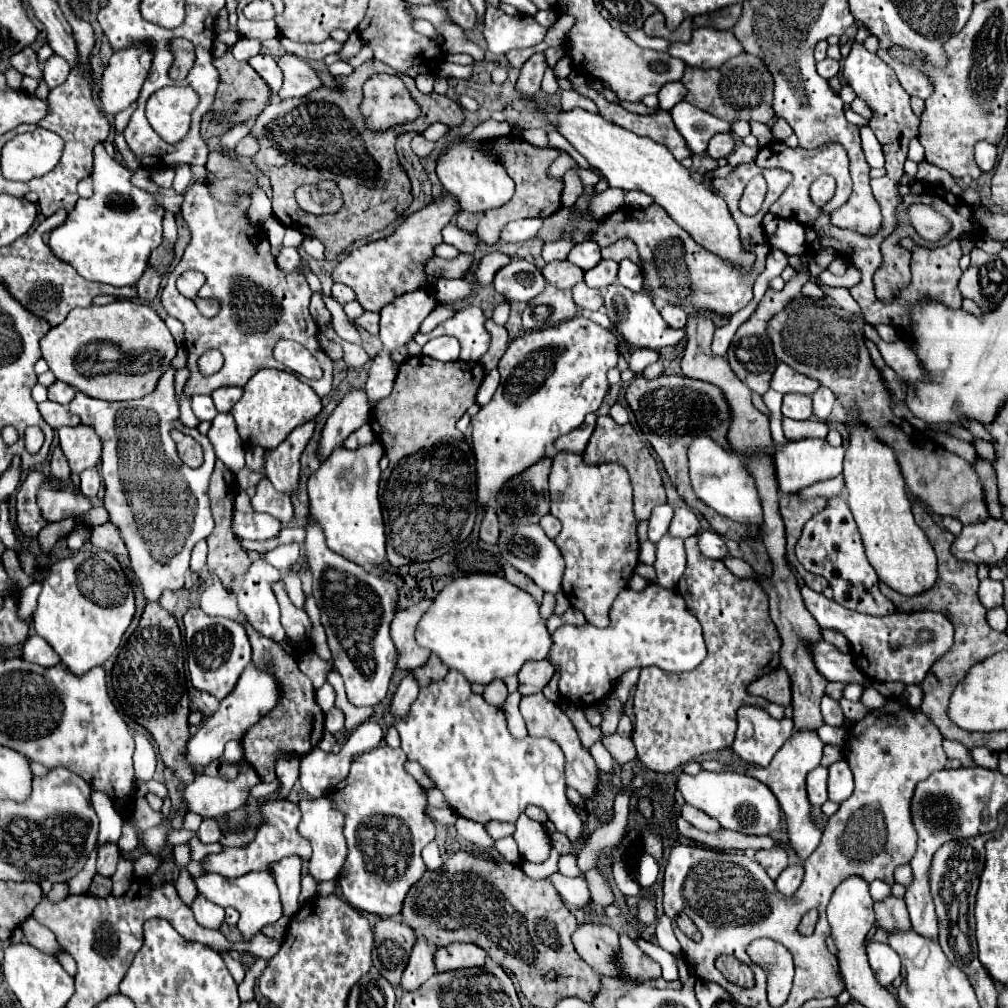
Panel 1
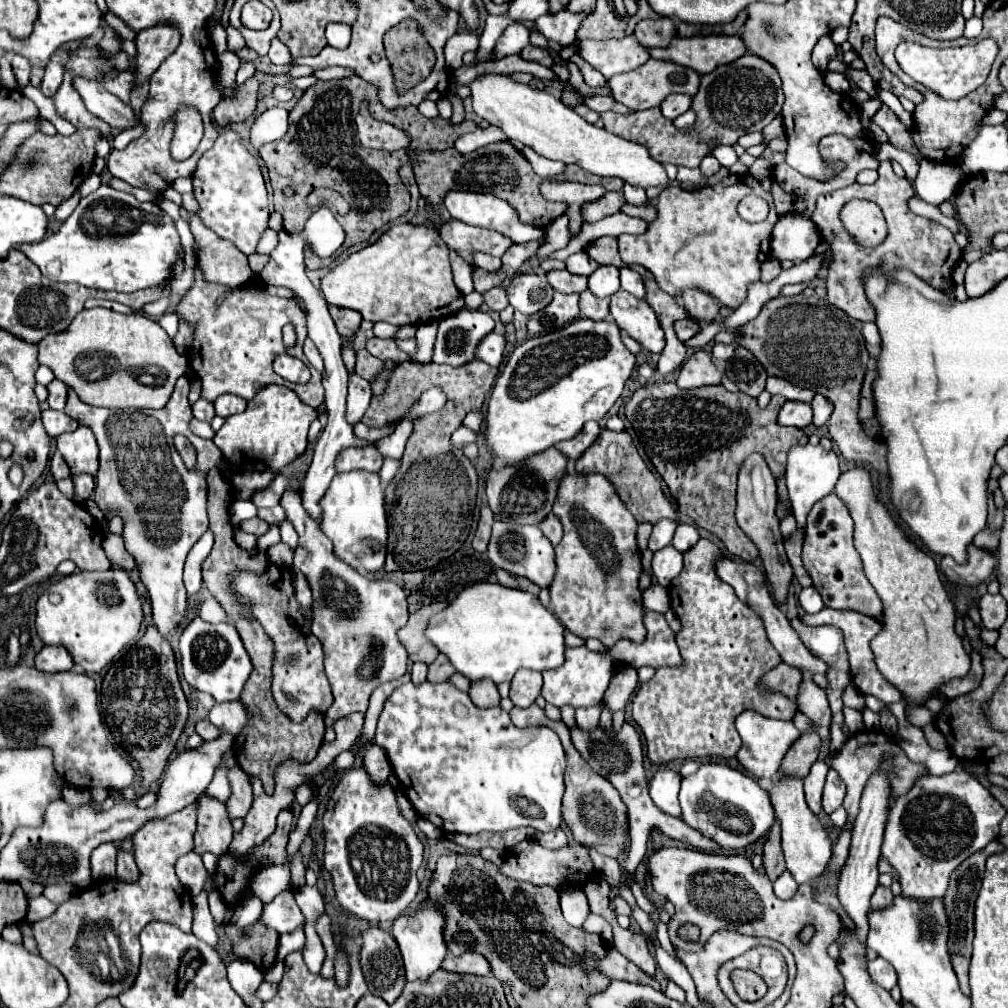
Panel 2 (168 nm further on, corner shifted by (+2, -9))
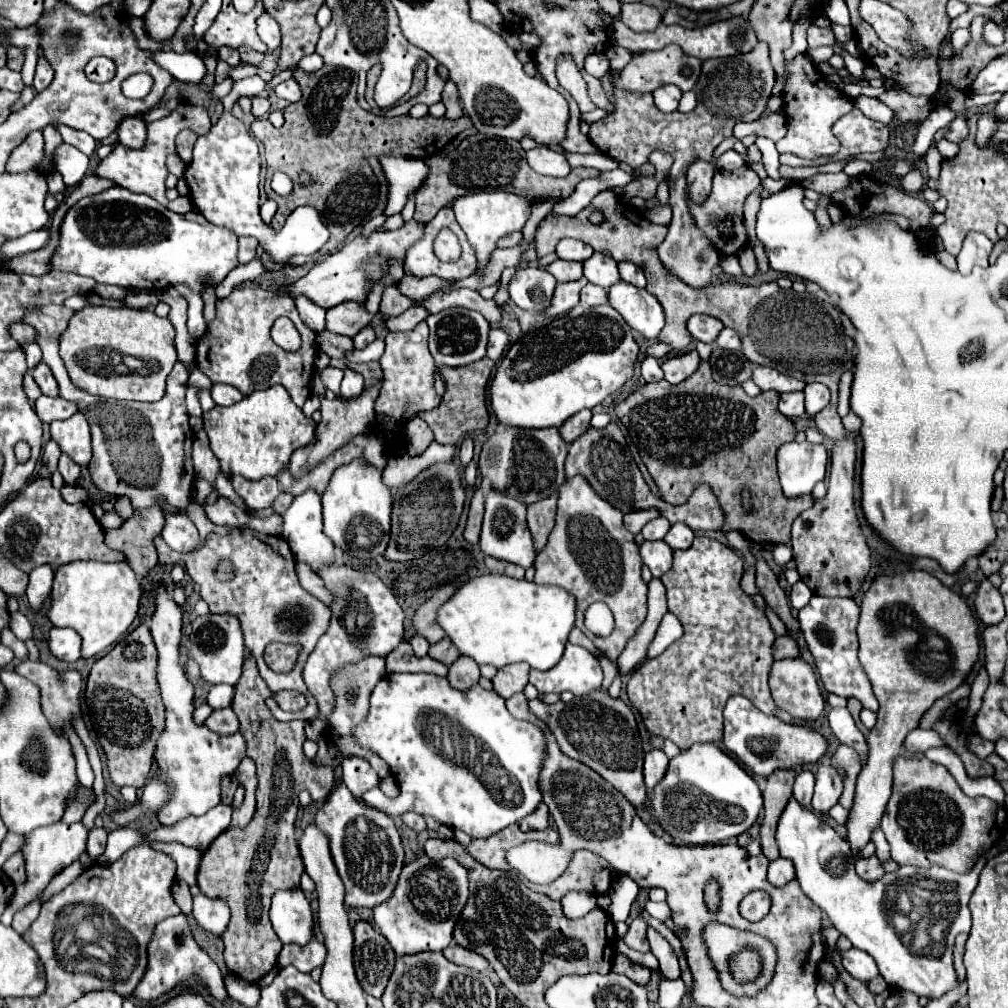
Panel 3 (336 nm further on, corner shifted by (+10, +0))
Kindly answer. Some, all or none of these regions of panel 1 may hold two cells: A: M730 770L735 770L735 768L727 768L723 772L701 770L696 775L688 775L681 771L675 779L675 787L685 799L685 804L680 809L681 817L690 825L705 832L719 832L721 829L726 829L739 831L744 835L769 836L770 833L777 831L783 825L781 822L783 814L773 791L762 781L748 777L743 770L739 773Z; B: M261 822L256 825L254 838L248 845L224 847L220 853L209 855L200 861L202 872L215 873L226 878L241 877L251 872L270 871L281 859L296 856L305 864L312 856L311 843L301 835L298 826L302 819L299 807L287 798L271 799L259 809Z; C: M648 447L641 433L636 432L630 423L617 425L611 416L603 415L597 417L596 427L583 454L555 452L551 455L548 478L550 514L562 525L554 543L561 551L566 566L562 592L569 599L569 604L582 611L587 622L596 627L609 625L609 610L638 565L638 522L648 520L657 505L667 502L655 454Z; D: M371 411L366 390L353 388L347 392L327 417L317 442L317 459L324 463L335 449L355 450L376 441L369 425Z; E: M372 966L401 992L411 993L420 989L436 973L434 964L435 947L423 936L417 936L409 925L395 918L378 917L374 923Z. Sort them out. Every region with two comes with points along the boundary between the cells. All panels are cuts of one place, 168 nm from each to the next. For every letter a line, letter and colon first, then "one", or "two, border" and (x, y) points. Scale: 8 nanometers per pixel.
A: two, border (685, 804), (691, 804), (708, 814), (722, 828)
B: one
C: two, border (582, 454), (588, 464), (612, 461), (626, 470), (637, 522)
D: two, border (368, 422), (359, 426), (343, 442), (344, 447)
E: two, border (418, 936), (403, 968), (399, 988)

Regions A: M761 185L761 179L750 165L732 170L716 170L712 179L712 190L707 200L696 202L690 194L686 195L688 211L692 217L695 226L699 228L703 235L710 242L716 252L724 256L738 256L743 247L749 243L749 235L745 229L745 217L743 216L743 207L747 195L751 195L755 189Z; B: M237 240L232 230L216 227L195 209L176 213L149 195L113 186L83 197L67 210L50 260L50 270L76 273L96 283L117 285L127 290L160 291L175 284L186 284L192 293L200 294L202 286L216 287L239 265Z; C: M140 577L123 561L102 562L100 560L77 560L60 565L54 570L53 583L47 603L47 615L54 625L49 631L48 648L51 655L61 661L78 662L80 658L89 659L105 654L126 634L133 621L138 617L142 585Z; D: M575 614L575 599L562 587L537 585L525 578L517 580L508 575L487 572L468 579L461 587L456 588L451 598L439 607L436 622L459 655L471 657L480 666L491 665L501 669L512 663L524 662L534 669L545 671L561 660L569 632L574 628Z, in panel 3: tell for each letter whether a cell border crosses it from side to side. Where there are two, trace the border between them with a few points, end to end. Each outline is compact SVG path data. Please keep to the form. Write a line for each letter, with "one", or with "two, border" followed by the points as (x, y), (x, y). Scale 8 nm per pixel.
A: one
B: one
C: two, border (54, 627), (70, 627), (76, 632), (80, 639), (79, 652), (81, 657)
D: one

